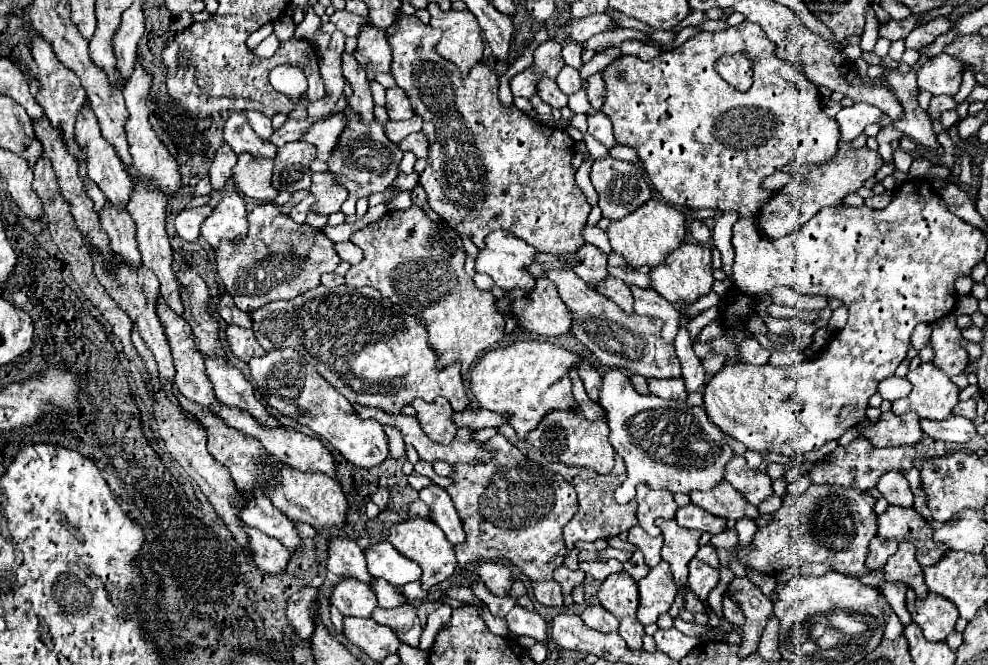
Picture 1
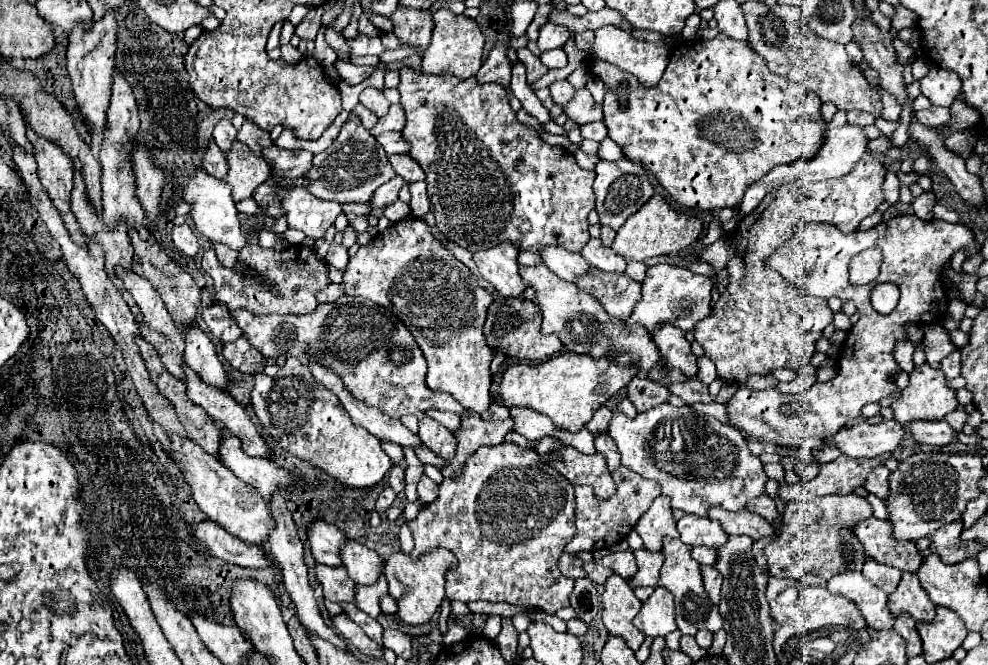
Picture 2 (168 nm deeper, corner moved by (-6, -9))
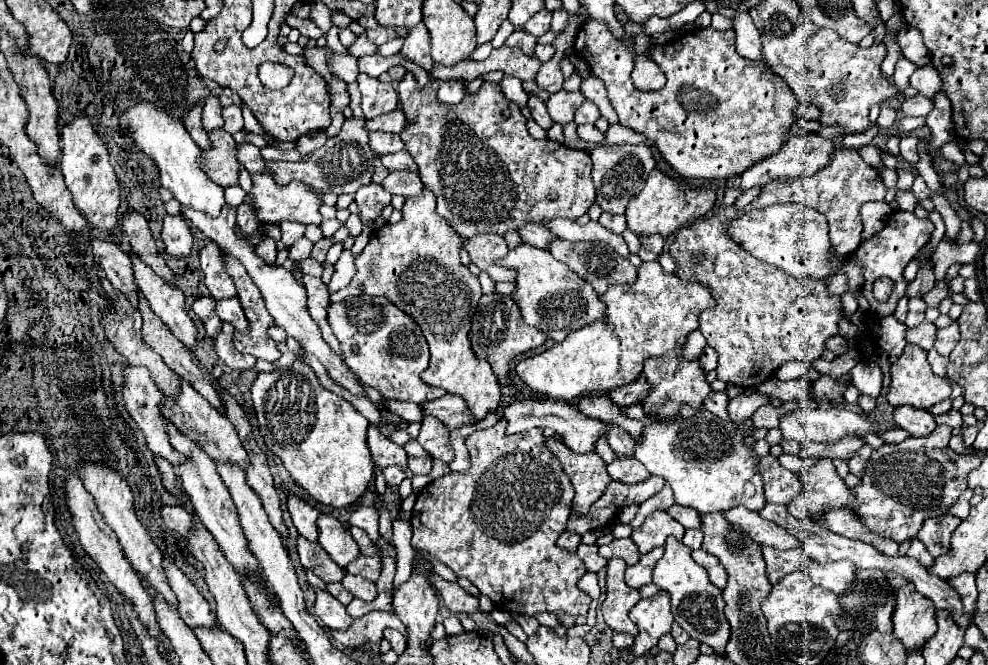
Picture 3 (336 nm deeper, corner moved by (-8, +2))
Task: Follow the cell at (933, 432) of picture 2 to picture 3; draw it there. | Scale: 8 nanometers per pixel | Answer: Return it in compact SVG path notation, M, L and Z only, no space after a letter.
M901 406L895 410L895 422L899 428L907 430L911 436L927 436L935 430L937 422L929 410Z

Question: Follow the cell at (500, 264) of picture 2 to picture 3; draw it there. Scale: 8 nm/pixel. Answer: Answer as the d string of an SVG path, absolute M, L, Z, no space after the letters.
M483 234L483 236L473 236L467 240L467 252L471 260L481 268L487 270L489 276L495 282L515 282L517 270L513 268L503 268L497 262L507 256L509 248L503 236L495 234Z

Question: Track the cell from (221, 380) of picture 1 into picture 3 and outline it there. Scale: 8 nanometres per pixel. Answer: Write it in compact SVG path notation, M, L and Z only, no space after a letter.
M135 254L133 258L133 270L137 284L143 292L143 296L149 300L151 310L169 326L169 330L187 346L197 346L197 326L193 324L191 316L185 310L185 296L179 288L167 286L167 282L151 272L149 266L145 266Z

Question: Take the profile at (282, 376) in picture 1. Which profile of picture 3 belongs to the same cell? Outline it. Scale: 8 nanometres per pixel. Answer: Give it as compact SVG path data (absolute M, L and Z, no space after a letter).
M287 338L285 344L297 356L295 364L275 372L259 372L251 386L259 432L295 482L317 502L337 508L353 504L375 474L375 462L367 446L369 422L343 396L321 386L311 366L303 362L295 340Z

